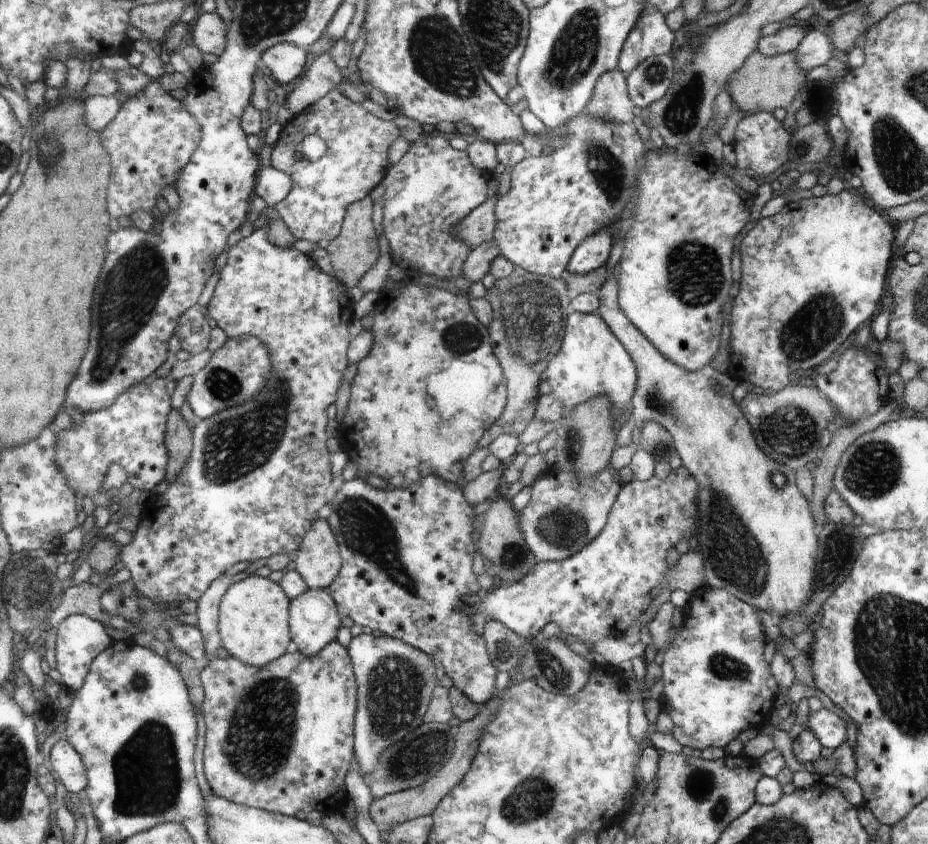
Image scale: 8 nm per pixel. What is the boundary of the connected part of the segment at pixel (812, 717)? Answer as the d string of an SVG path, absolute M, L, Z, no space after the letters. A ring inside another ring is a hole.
M825 707L811 712L805 726L817 736L822 747L830 748L830 750L835 750L847 740L845 722Z

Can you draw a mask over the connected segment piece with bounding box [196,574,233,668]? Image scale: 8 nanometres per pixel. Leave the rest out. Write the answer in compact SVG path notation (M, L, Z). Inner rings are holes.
M228 574L219 577L196 602L198 616L196 627L203 634L207 654L204 660L198 663L201 668L216 656L216 651L222 646L222 635L219 633L219 605L227 590L233 585L232 577Z

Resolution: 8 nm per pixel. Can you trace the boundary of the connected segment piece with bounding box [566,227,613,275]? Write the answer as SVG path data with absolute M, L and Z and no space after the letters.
M605 227L579 246L567 266L566 274L585 275L605 265L613 246L610 227Z

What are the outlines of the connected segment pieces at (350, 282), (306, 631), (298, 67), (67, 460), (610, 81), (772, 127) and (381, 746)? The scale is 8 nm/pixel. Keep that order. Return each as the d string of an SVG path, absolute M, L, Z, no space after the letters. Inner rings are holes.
M364 197L352 204L347 210L346 220L343 221L342 232L332 242L325 244L333 266L332 274L349 289L357 286L378 260L378 238L372 224L372 204L374 202L370 197Z
M309 588L291 600L291 635L296 650L308 657L316 657L324 648L336 640L340 628L340 616L336 610L335 599L327 590Z
M278 43L263 52L263 67L270 70L270 81L277 85L294 82L306 64L304 48L290 44Z
M151 376L148 383L132 387L107 409L85 415L82 426L73 425L59 432L59 465L71 485L91 498L102 488L111 464L118 464L128 475L132 488L152 492L166 478L167 448L164 448L164 426L170 414L170 394L176 381L169 376Z
M616 68L599 78L585 112L617 124L618 121L630 123L634 118L632 110L634 103L626 90L626 76Z
M757 111L747 114L736 127L732 146L736 153L736 167L750 168L762 178L772 174L777 168L787 166L790 152L791 134L786 132L783 123L772 112Z
M362 633L347 646L354 663L358 682L356 710L356 761L364 775L369 775L380 760L380 754L403 740L411 730L423 723L433 690L438 684L434 664L424 651L402 640Z

